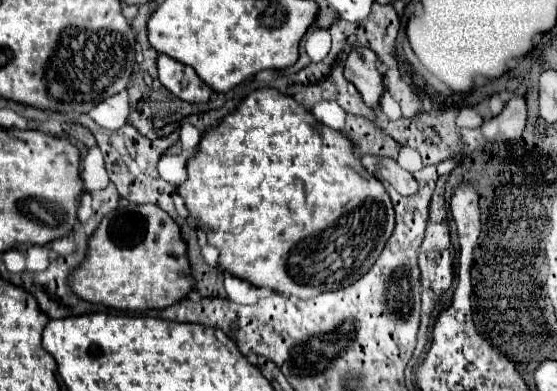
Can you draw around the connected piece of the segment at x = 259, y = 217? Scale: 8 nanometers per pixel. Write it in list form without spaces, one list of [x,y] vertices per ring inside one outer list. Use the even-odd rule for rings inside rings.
[[[263,88],[263,90],[251,92],[237,106],[235,112],[227,114],[221,124],[217,124],[215,128],[211,128],[207,134],[201,136],[197,152],[187,160],[187,180],[177,186],[177,194],[185,200],[185,206],[191,212],[191,218],[195,220],[197,228],[207,232],[207,244],[211,244],[219,250],[217,266],[223,272],[229,272],[231,276],[241,278],[241,280],[245,280],[253,286],[271,288],[279,294],[295,296],[295,298],[301,298],[301,300],[313,298],[313,296],[323,294],[323,292],[345,288],[345,286],[353,284],[355,280],[359,280],[375,264],[377,256],[381,254],[381,250],[383,250],[383,246],[385,246],[385,242],[391,236],[393,226],[395,226],[395,214],[393,214],[393,206],[391,206],[387,190],[383,188],[383,184],[375,176],[367,174],[367,170],[355,158],[349,138],[343,136],[341,132],[333,130],[333,128],[321,126],[305,106],[301,106],[291,96],[281,94],[273,88]]]

